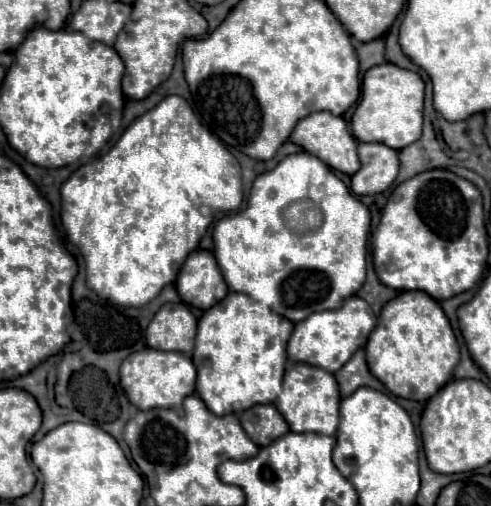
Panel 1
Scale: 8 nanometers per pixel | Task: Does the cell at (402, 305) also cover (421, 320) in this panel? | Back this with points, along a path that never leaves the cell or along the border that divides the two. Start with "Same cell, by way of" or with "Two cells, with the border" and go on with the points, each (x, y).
Same cell, by way of (408, 318)

